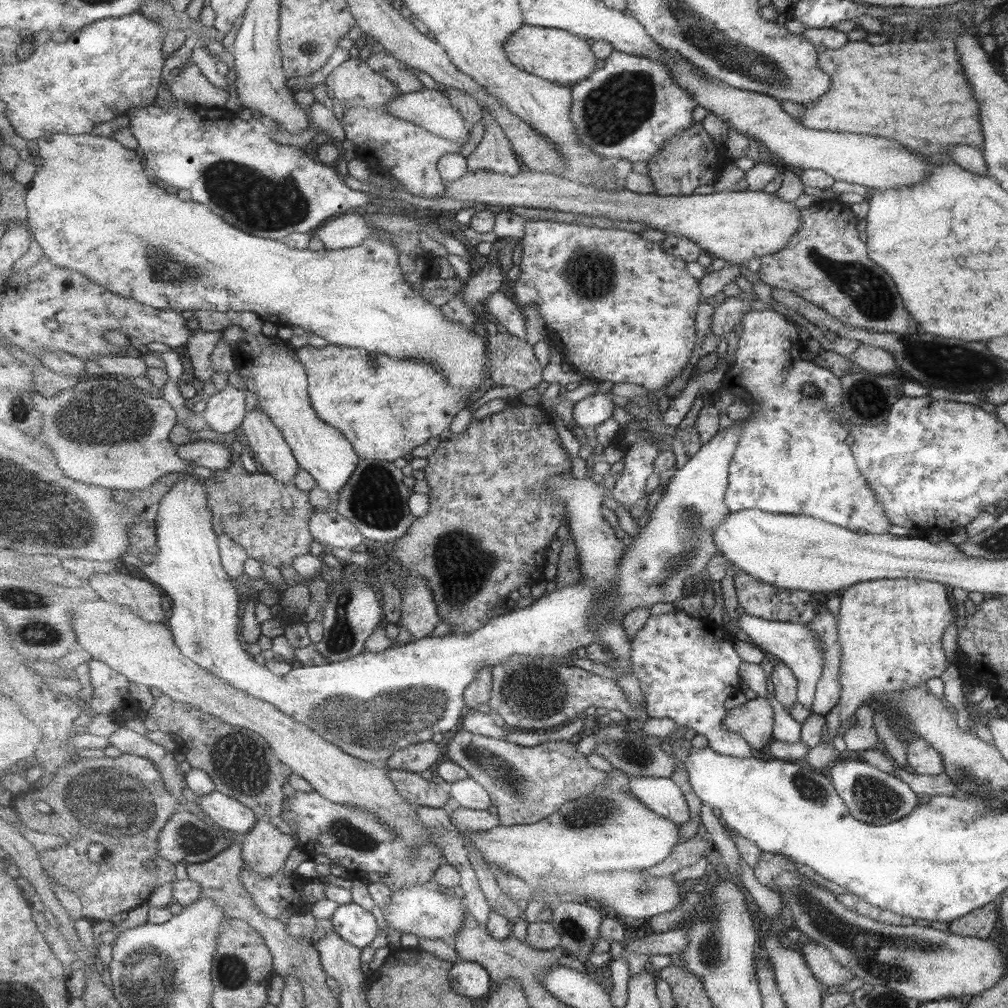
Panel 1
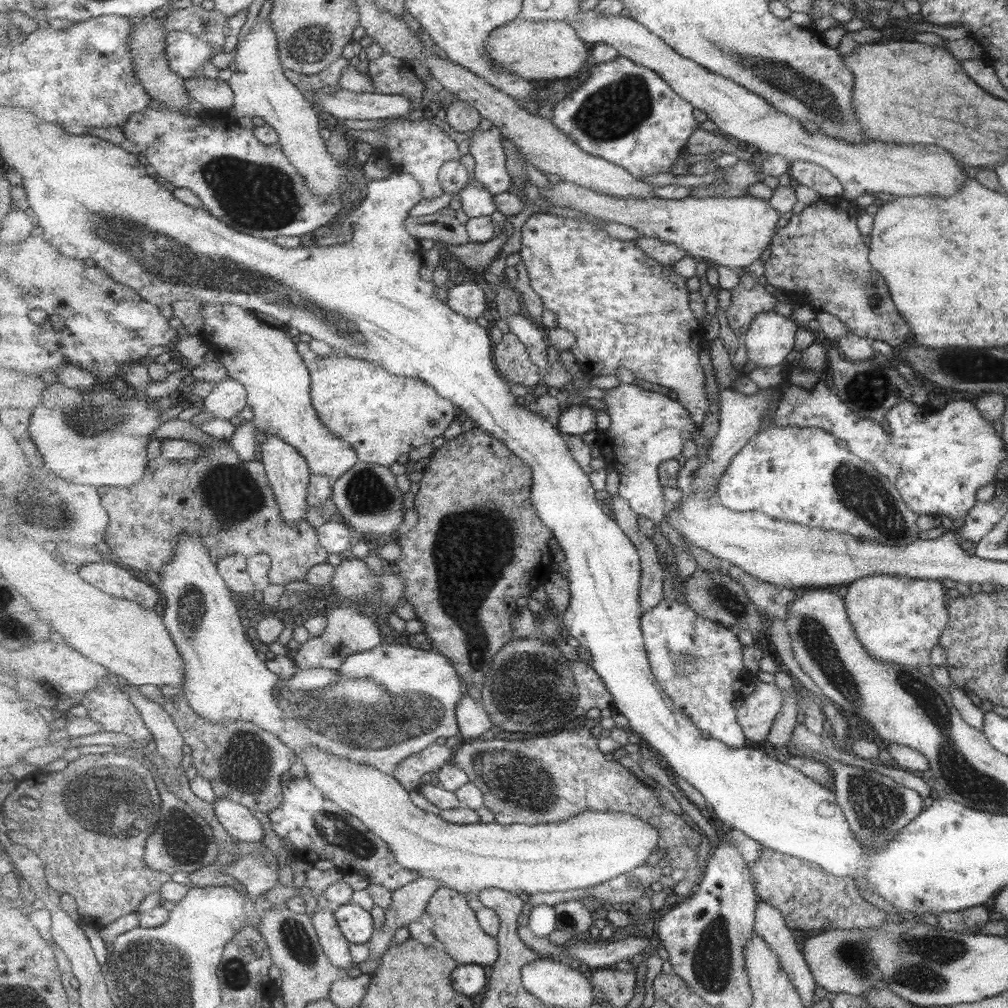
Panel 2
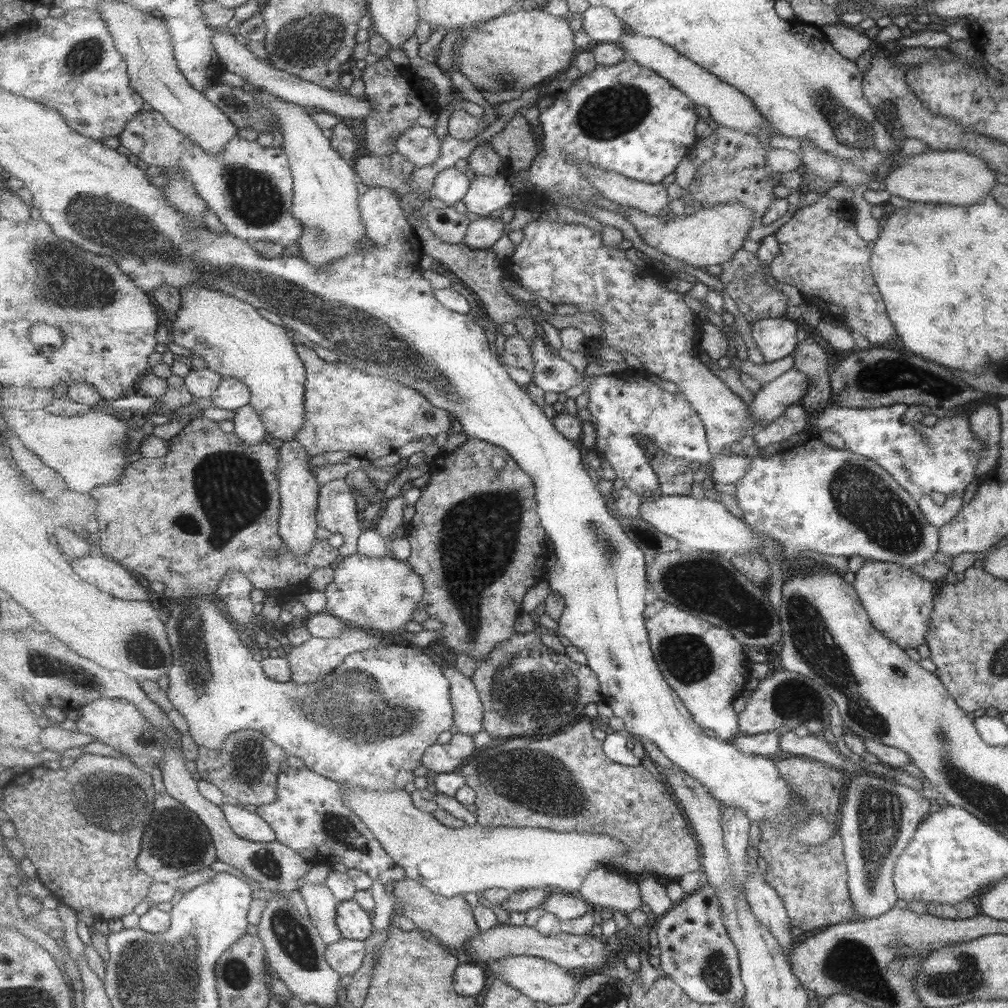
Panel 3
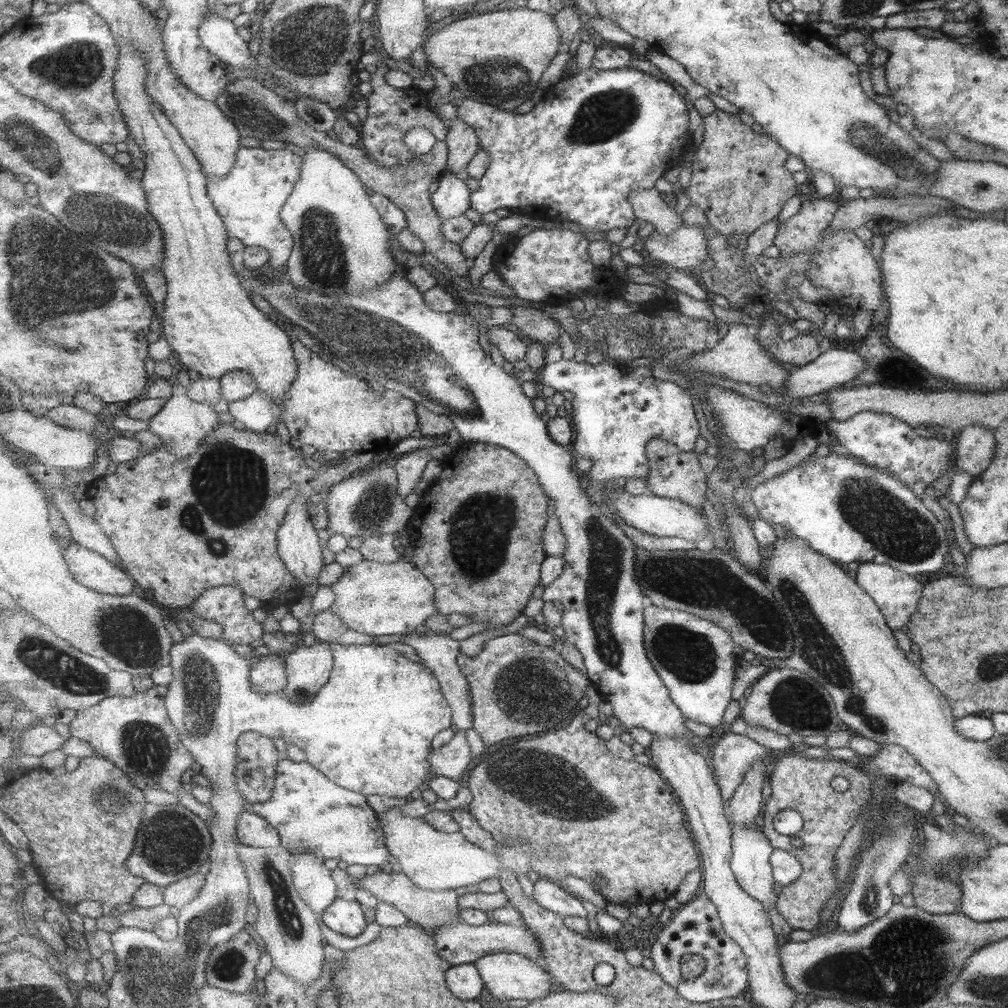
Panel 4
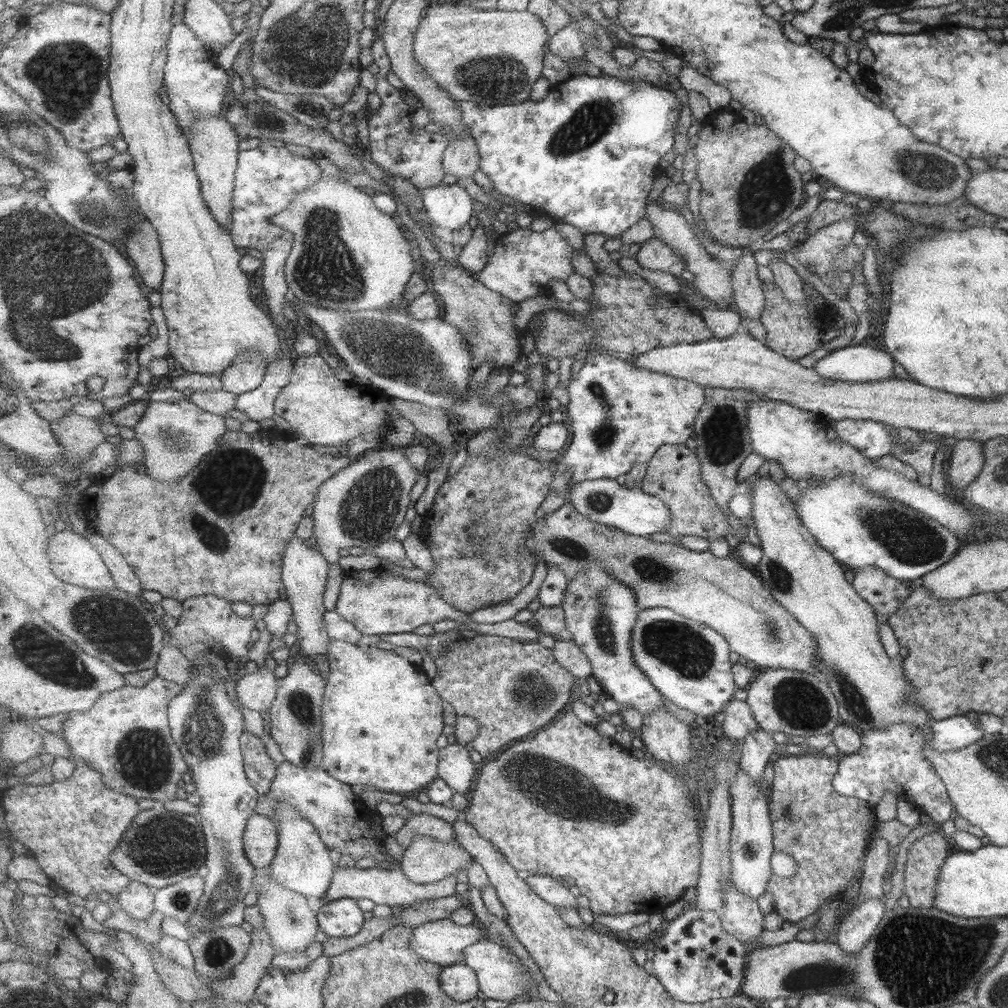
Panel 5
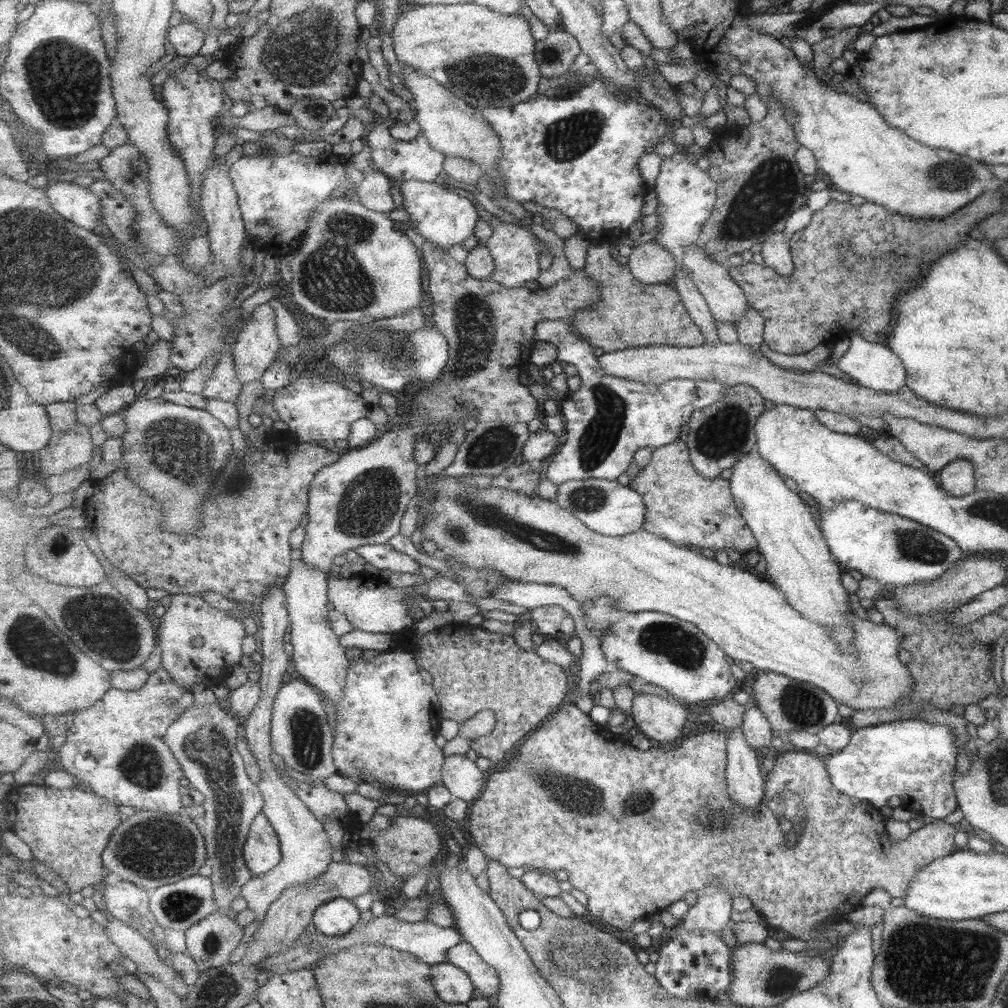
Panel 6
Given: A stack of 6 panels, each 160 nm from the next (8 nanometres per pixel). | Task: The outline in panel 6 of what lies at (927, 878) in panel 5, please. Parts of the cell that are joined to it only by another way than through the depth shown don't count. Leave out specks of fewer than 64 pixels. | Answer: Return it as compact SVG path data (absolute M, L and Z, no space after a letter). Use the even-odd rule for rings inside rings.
M573 703L570 705L565 705L558 713L556 713L551 720L544 722L541 726L538 727L536 731L530 733L529 736L523 741L523 744L510 756L505 762L502 764L498 764L494 766L490 771L490 776L488 778L487 787L485 788L483 795L474 802L471 810L470 810L470 832L472 834L472 838L476 843L477 847L480 847L483 852L485 852L486 858L488 861L497 861L501 863L501 865L505 865L507 867L510 866L520 866L524 869L542 869L545 872L551 873L556 870L564 870L569 875L570 884L580 891L582 891L588 897L587 908L588 910L597 918L605 921L605 923L611 925L611 928L614 927L617 930L621 930L630 935L631 929L633 929L633 925L642 919L650 918L651 916L661 913L662 910L666 910L665 908L669 908L673 902L677 902L677 900L683 900L689 892L694 892L697 896L701 895L701 892L704 891L706 886L714 880L714 878L718 878L720 880L720 888L724 890L727 894L731 895L733 900L738 896L746 896L746 898L750 898L751 902L753 902L753 908L762 918L764 918L765 926L769 931L779 931L786 932L790 938L794 938L797 940L821 940L825 938L827 942L829 942L829 946L835 946L835 942L837 942L837 936L825 936L825 932L834 931L831 926L833 922L831 922L831 918L833 916L837 916L841 918L842 916L846 916L846 914L853 912L856 908L859 908L862 899L864 896L873 888L883 888L887 894L889 894L890 898L903 898L905 894L907 894L909 880L915 876L916 872L921 870L923 867L928 866L936 859L943 858L947 856L947 854L951 855L951 840L953 840L953 836L951 836L951 832L955 834L955 830L945 822L943 819L933 819L929 824L925 824L921 826L919 830L915 830L915 832L910 832L905 840L899 840L899 842L891 842L889 840L889 836L887 836L887 832L885 831L885 826L883 826L883 818L881 818L881 814L877 812L877 808L873 808L872 805L868 805L863 801L857 801L856 799L850 799L847 796L838 792L830 783L829 776L825 771L822 759L819 756L811 756L806 753L802 753L801 750L793 750L793 751L781 751L773 761L773 767L771 770L765 773L765 798L763 798L763 804L759 804L755 810L751 810L751 808L743 808L743 806L739 806L728 790L728 779L726 776L726 772L728 771L728 738L730 731L707 731L706 733L701 733L700 735L693 735L688 739L683 739L682 741L675 742L675 744L671 745L659 745L653 744L653 746L646 751L639 750L633 747L628 741L623 740L623 737L619 734L615 734L611 732L611 730L607 729L605 725L600 725L596 721L592 719L589 713L581 712L577 706ZM601 808L603 808L603 812L601 812ZM827 922L831 922L829 926L827 926ZM819 926L824 927L823 931L817 932L815 928L819 928ZM805 934L814 934L813 936L805 936Z

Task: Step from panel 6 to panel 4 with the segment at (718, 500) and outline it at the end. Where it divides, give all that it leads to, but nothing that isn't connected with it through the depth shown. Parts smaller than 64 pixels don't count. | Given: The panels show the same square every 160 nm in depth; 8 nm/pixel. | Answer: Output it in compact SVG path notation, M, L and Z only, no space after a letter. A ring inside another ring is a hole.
M654 439L648 445L648 459L650 471L646 481L649 491L657 496L683 500L685 504L693 505L697 510L703 511L707 502L708 476L701 468L699 455L695 452L683 452L675 444L662 439Z

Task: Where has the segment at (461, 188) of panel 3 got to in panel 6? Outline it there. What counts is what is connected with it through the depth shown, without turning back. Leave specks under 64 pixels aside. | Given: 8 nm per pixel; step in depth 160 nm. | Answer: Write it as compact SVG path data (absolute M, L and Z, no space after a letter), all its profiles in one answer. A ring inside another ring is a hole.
M415 179L404 180L400 192L404 199L404 209L410 215L409 224L418 229L425 241L428 240L439 248L448 249L451 246L461 246L475 234L480 210L477 210L477 206L469 198L441 187L441 181L434 183Z

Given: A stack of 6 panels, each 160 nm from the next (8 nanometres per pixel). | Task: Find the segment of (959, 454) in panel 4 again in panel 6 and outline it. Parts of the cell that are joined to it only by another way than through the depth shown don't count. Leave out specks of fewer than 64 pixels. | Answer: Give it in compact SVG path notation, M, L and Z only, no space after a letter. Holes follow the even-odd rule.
M958 458L947 463L939 472L940 487L949 496L963 496L974 490L974 472L968 460Z

